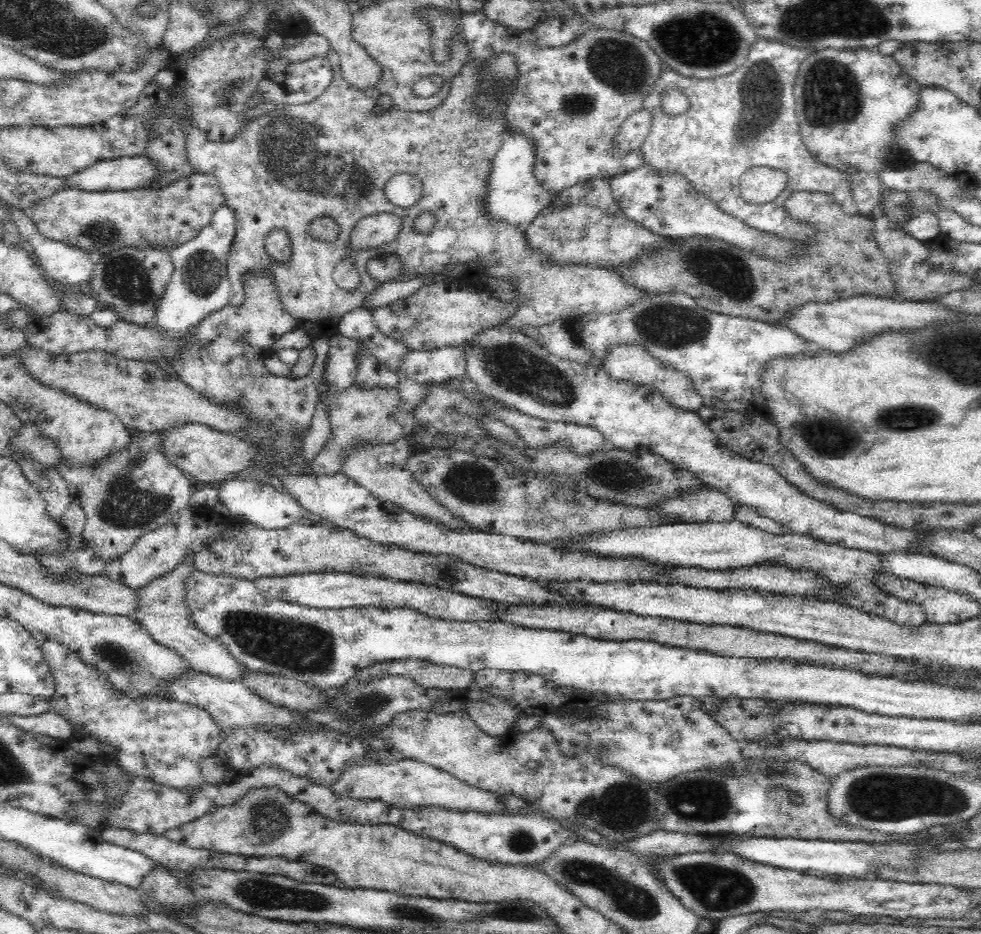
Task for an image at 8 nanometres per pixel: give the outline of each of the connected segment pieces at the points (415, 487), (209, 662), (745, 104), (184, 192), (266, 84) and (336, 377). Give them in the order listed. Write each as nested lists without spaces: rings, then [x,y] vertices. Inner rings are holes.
[[[408,436],[400,437],[390,444],[360,445],[347,454],[341,472],[346,474],[352,481],[355,481],[359,486],[368,490],[372,497],[382,502],[396,504],[396,507],[412,513],[414,517],[420,517],[420,519],[426,519],[426,521],[434,521],[441,528],[448,528],[459,534],[480,532],[465,520],[454,516],[446,507],[436,503],[436,500],[430,497],[426,488],[422,487],[414,479],[414,473],[408,469],[407,460],[411,454],[406,444],[409,444]]]
[[[196,552],[186,554],[184,560],[161,579],[137,589],[136,594],[140,601],[140,608],[138,608],[138,612],[132,614],[131,619],[139,622],[143,630],[151,634],[156,642],[175,650],[191,664],[191,668],[196,672],[206,673],[225,681],[241,681],[250,671],[241,662],[238,662],[218,639],[206,636],[192,620],[192,613],[190,613],[185,595],[185,582],[196,571],[195,554]]]
[[[760,38],[753,45],[745,64],[726,76],[700,80],[664,68],[652,94],[643,102],[643,108],[653,118],[651,132],[641,146],[643,164],[662,177],[678,173],[696,193],[712,200],[722,212],[740,219],[750,228],[792,241],[813,239],[817,235],[813,224],[789,216],[785,202],[795,192],[822,192],[829,194],[846,215],[854,216],[857,207],[851,180],[846,173],[816,160],[800,136],[794,83],[809,51],[793,50],[782,43]],[[668,87],[680,89],[680,93],[688,97],[686,112],[666,117],[661,94]],[[752,167],[770,167],[788,175],[788,186],[775,201],[758,204],[741,196],[740,175]]]
[[[192,173],[164,188],[88,192],[66,188],[39,200],[27,215],[37,230],[50,240],[59,240],[89,253],[104,256],[124,247],[172,250],[192,240],[210,224],[214,211],[225,204],[220,182],[214,175]]]
[[[315,57],[306,61],[294,62],[286,67],[281,75],[273,79],[262,79],[256,92],[249,98],[249,105],[256,107],[258,96],[262,94],[266,96],[266,100],[270,100],[277,106],[308,104],[316,100],[328,88],[331,80],[332,67],[327,58]]]
[[[338,333],[335,339],[329,342],[327,363],[325,364],[325,380],[333,386],[333,390],[342,390],[355,382],[356,359],[354,352],[358,350],[358,339],[351,339]]]

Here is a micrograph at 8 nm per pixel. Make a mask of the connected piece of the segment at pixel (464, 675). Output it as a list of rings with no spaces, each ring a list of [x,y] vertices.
[[[406,658],[393,660],[381,665],[374,665],[366,670],[367,678],[383,675],[400,675],[411,678],[422,688],[439,688],[442,690],[460,690],[471,685],[473,672],[456,666],[436,664],[427,660]]]

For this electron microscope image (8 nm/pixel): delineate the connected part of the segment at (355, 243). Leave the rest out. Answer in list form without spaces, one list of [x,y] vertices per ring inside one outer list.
[[[382,213],[359,220],[349,244],[353,248],[376,248],[396,242],[402,235],[403,220],[396,213]]]

